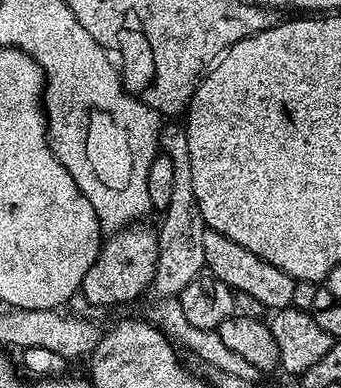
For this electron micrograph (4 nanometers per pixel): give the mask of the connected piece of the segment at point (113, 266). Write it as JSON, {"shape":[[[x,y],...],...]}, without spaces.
{"shape":[[[142,226],[123,227],[103,242],[92,269],[84,273],[80,288],[81,298],[86,298],[94,307],[114,307],[117,303],[130,303],[138,298],[141,300],[146,295],[145,291],[151,290],[156,273],[158,236],[153,226]]]}

